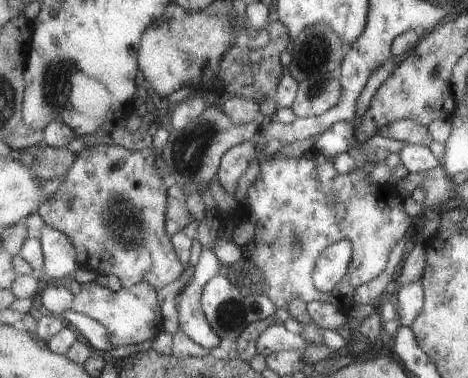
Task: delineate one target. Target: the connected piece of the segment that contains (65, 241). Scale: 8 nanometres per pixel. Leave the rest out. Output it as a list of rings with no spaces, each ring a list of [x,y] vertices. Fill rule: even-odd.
[[[46,225],[40,238],[44,256],[44,273],[49,281],[69,281],[75,277],[80,264],[76,248],[69,237]]]

